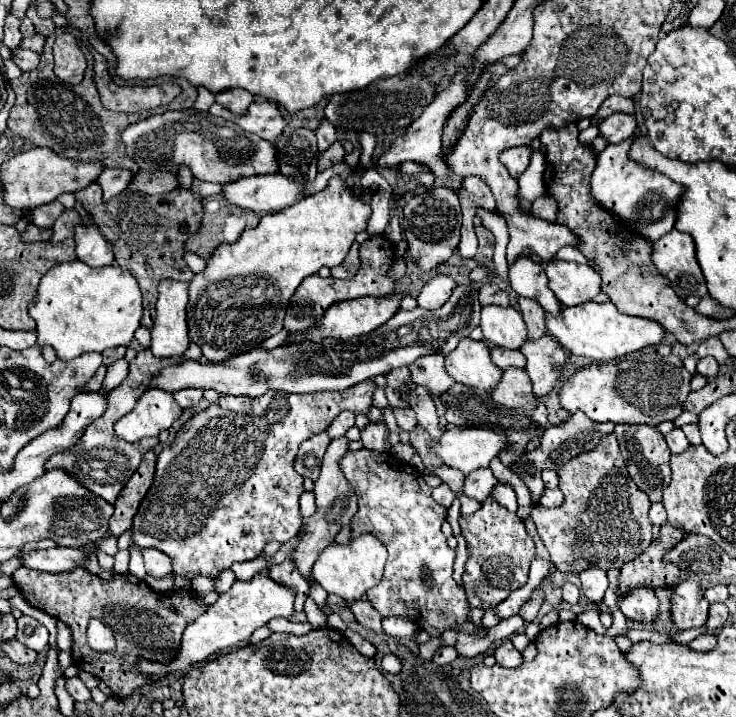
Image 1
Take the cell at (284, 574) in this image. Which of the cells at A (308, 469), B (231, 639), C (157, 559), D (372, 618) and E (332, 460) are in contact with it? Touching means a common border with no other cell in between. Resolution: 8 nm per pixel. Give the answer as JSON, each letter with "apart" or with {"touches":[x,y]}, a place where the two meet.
{"A":"apart","B":{"touches":[286,586]},"C":"apart","D":"apart","E":{"touches":[302,574]}}

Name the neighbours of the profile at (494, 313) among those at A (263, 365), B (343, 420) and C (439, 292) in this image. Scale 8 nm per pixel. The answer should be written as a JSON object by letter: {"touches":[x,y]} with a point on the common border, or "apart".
{"A":{"touches":[479,316]},"B":"apart","C":"apart"}

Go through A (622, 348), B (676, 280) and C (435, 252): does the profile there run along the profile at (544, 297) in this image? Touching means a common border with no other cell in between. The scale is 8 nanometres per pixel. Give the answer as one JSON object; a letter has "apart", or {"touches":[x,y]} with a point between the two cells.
{"A":{"touches":[555,314]},"B":"apart","C":"apart"}

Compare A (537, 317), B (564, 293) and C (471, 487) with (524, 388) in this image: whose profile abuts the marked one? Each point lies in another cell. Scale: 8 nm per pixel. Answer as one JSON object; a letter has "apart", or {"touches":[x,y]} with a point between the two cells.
{"A":"apart","B":"apart","C":"apart"}

